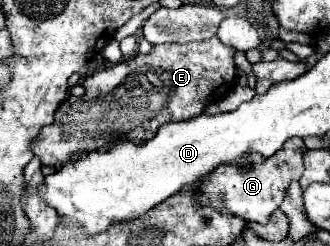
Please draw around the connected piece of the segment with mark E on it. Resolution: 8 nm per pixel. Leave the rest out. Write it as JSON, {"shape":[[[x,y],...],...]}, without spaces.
{"shape":[[[213,36],[209,40],[193,42],[193,44],[159,44],[153,48],[149,56],[135,56],[117,62],[113,66],[113,72],[111,66],[97,70],[83,80],[85,94],[79,100],[77,96],[69,96],[57,108],[55,122],[51,126],[45,126],[29,148],[41,160],[43,166],[61,168],[71,158],[73,152],[111,148],[109,144],[119,144],[119,142],[135,142],[135,144],[147,142],[157,134],[159,126],[199,116],[211,102],[215,102],[215,98],[223,98],[235,86],[233,54],[235,54],[233,48],[229,48],[217,36]]]}

